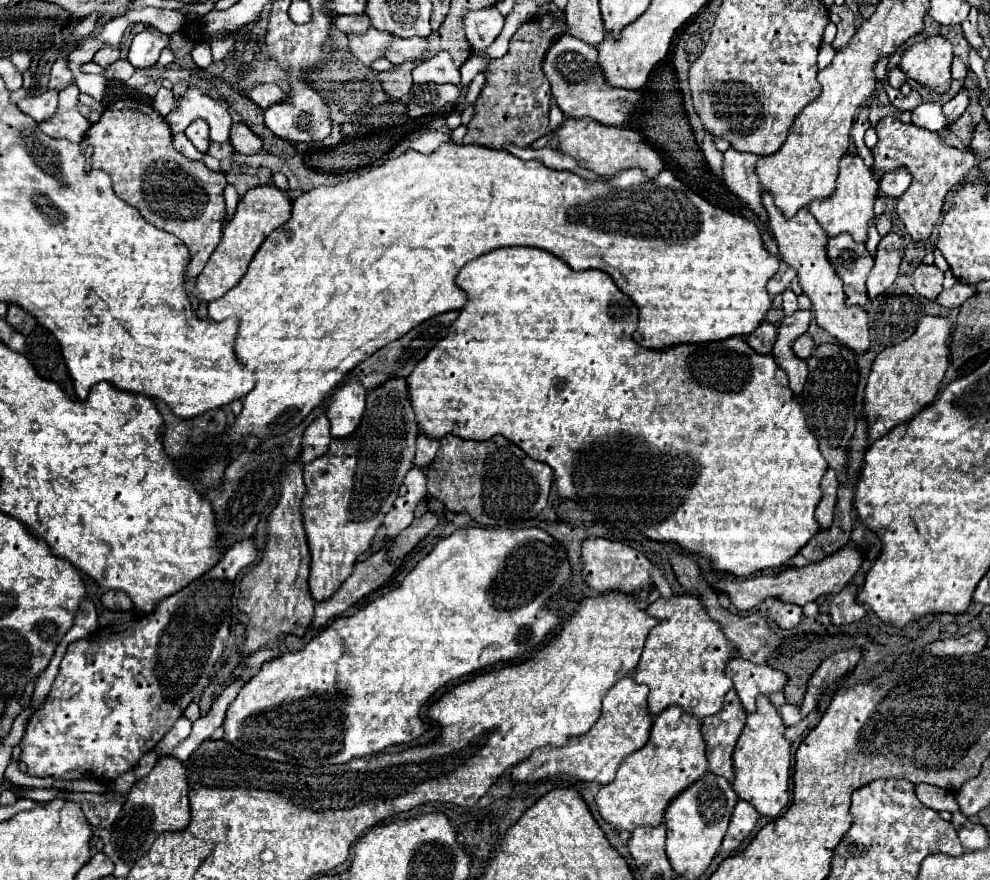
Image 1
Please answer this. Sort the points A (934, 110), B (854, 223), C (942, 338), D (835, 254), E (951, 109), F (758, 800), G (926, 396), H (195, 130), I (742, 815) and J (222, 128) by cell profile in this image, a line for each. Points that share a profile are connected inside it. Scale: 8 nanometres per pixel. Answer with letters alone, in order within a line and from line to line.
A
B
C G
D
E
F
H
I
J

